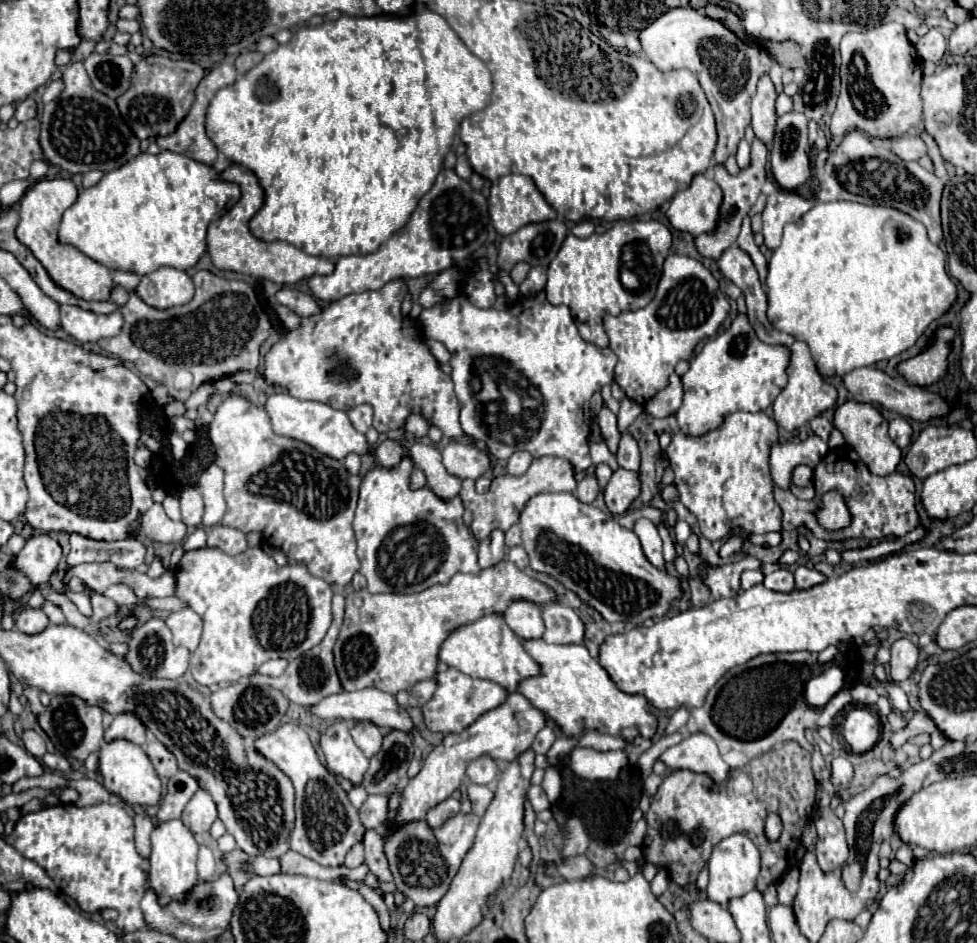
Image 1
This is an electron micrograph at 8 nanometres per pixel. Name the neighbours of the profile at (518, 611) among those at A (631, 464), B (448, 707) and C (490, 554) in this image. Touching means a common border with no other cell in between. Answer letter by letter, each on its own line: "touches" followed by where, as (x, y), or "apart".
A: apart
B: apart
C: apart

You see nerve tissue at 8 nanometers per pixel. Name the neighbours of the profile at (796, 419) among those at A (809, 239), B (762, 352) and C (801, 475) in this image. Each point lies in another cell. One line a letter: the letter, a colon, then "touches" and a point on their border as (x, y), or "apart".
A: touches (811, 356)
B: touches (787, 375)
C: apart

